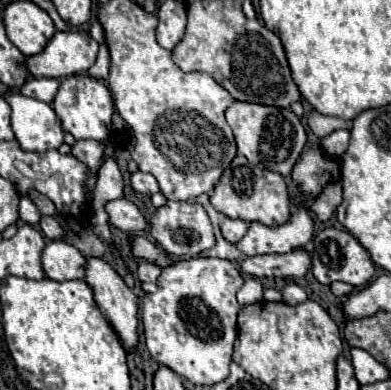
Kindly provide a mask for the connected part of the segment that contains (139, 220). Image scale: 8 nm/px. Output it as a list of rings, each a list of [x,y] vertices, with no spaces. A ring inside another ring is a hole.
[[[127,199],[109,201],[105,205],[105,211],[109,215],[109,225],[121,229],[121,231],[141,231],[145,229],[145,219],[137,205],[133,205]]]

